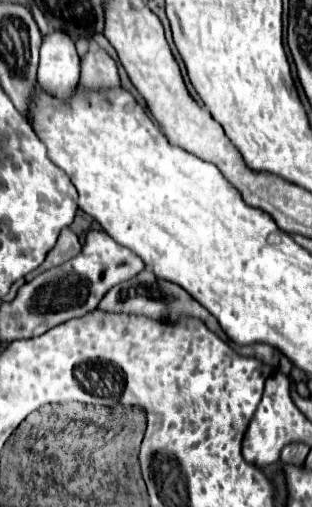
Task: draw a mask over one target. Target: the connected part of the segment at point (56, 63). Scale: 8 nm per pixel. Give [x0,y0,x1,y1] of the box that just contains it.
[38,31,80,99]

